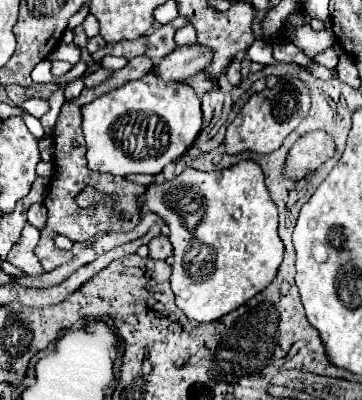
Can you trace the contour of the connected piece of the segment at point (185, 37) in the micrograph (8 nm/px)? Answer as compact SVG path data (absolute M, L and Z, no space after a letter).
M189 24L178 28L174 34L174 42L176 46L192 46L196 43L196 30Z

